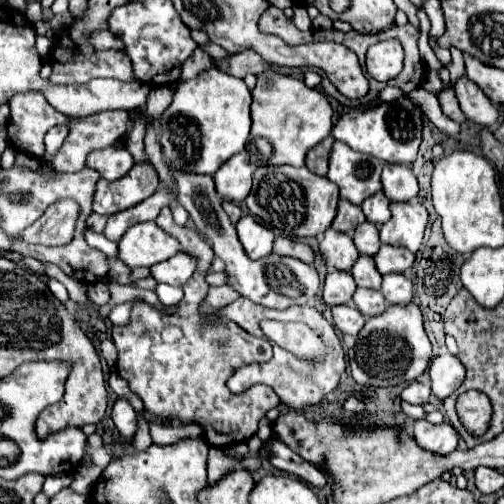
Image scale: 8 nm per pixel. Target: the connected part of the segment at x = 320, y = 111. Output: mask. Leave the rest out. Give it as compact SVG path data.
M272 68L258 74L258 84L252 90L252 98L254 102L250 140L262 136L272 144L274 152L268 162L274 166L280 164L302 166L306 152L330 134L332 106L328 98L320 90L308 88L302 80L294 76L284 76Z

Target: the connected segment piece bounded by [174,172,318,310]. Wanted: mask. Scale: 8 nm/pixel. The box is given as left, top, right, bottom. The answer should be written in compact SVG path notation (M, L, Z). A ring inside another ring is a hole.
M174 172L176 178L178 178L178 202L190 212L190 218L194 220L196 228L200 234L204 234L204 238L210 240L212 244L212 250L218 258L224 260L226 268L226 284L230 288L234 288L236 292L240 292L240 296L244 298L250 298L252 302L256 304L262 304L266 308L274 308L274 310L286 310L294 304L306 304L310 298L316 296L316 290L318 290L318 274L314 270L314 266L306 266L304 262L298 262L296 258L286 258L286 256L278 256L278 254L268 254L266 258L260 258L260 260L250 260L248 254L244 252L238 236L236 236L236 228L234 224L230 222L228 214L222 210L222 198L216 194L216 188L214 188L214 180L210 176L202 176L202 174L178 174Z

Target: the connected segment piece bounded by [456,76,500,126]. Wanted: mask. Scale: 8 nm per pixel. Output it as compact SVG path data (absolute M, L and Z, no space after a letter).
M462 76L456 82L456 98L460 102L462 112L466 114L468 120L480 124L480 126L490 126L498 120L498 106L494 106L486 94L480 90L478 84L474 84L470 78Z

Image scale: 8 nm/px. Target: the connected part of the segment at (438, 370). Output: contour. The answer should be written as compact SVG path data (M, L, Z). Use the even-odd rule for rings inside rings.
M450 352L436 356L432 360L428 372L432 378L432 394L440 400L444 400L454 390L458 390L460 384L464 382L464 376L466 376L462 362L456 356L452 356Z

